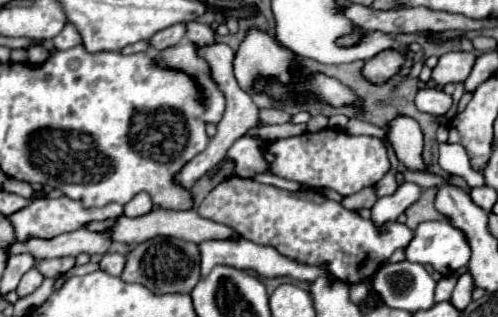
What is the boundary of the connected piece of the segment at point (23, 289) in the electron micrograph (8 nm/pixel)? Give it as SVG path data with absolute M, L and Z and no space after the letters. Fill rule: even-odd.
M30 269L30 271L22 277L22 281L20 281L18 289L16 289L18 297L26 297L26 295L34 293L34 291L42 285L42 279L44 279L44 277L42 277L36 269Z

